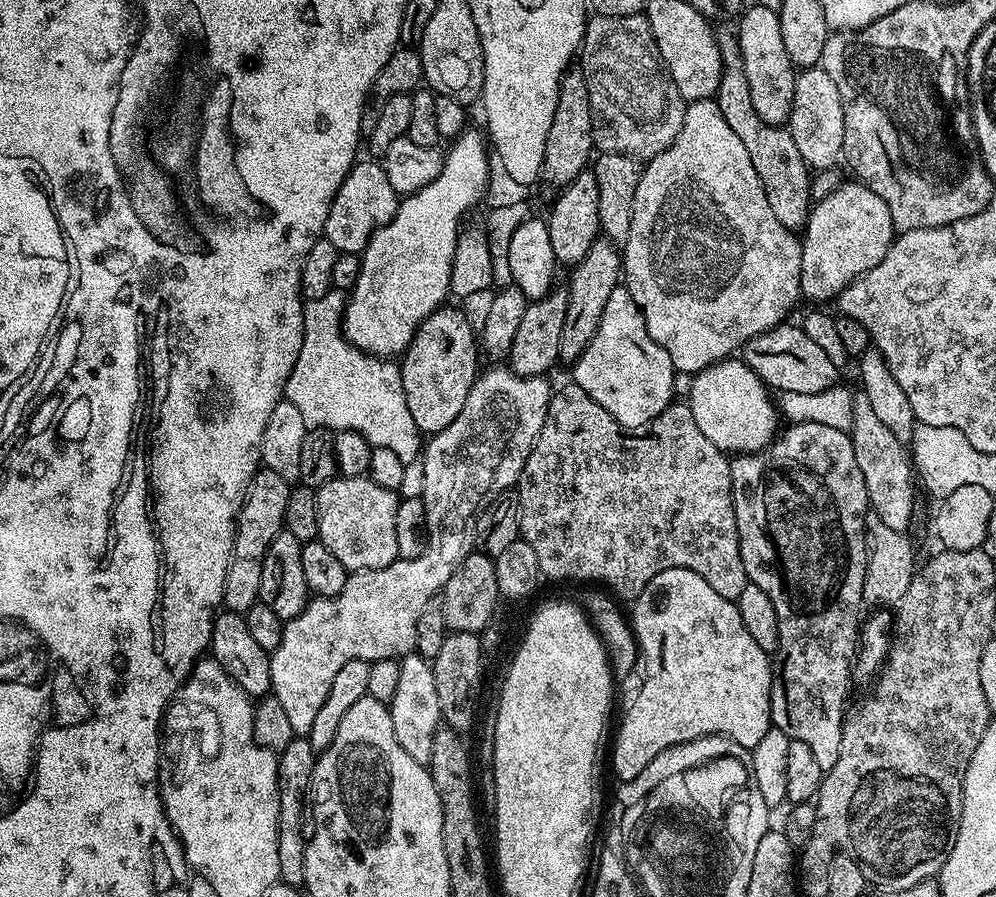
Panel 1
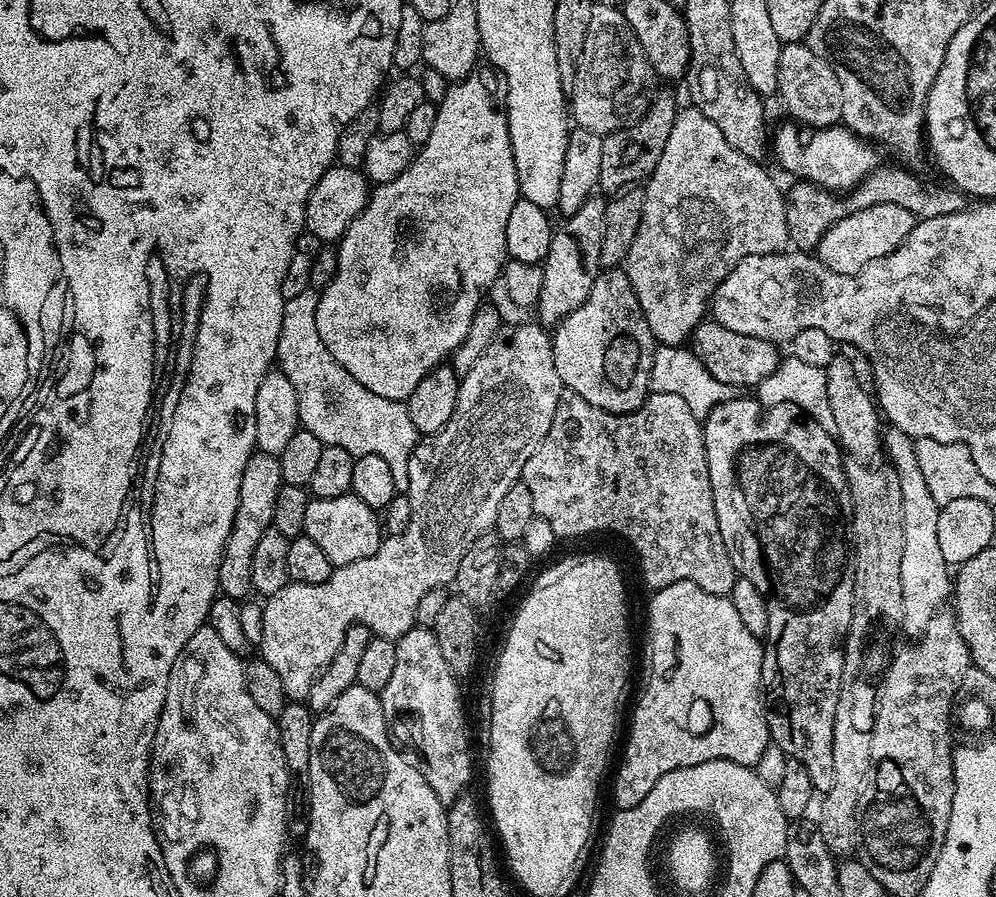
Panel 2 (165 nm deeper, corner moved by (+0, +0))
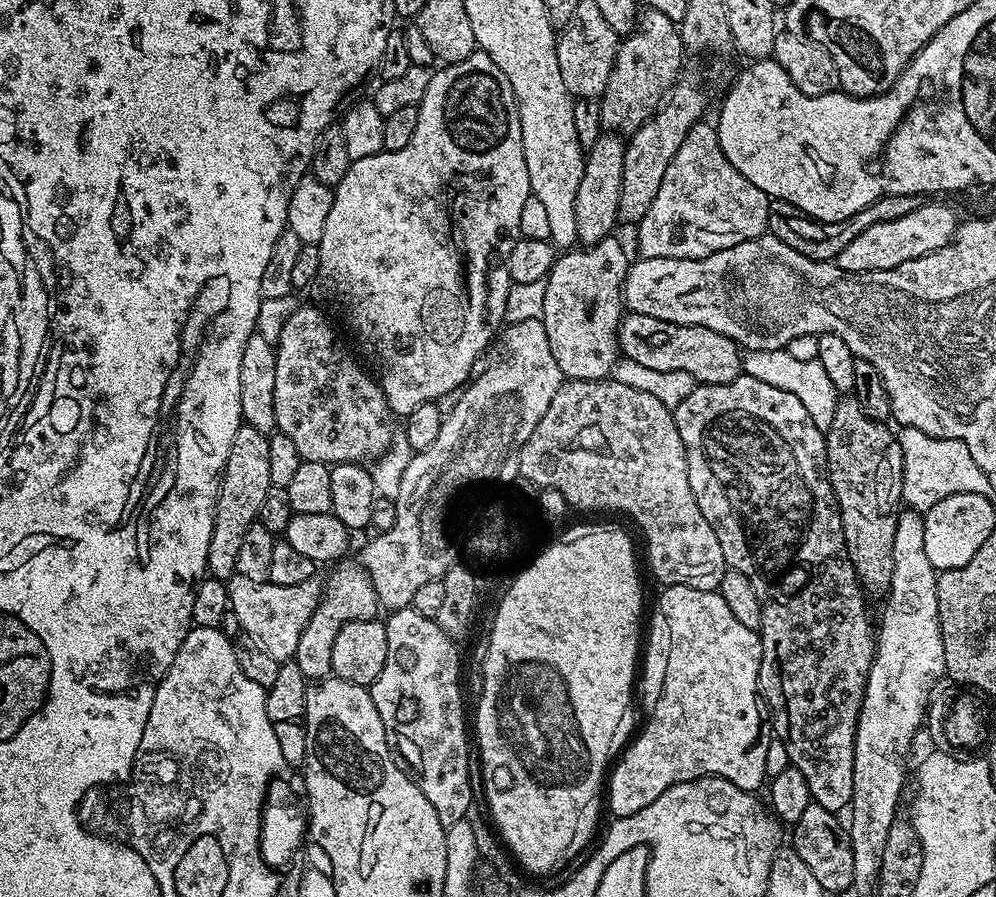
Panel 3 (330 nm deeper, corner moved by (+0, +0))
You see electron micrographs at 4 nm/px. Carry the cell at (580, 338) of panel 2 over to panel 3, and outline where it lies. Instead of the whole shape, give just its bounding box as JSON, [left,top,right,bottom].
[542,235,630,380]

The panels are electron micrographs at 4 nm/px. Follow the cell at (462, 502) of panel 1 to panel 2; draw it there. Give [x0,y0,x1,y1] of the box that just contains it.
[258,322,564,701]

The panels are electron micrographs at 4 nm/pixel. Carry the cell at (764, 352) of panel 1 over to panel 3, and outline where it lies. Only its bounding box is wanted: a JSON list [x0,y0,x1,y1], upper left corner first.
[616,312,742,384]

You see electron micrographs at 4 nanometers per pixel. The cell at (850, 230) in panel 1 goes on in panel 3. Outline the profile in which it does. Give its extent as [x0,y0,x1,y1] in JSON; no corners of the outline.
[834,203,958,272]

